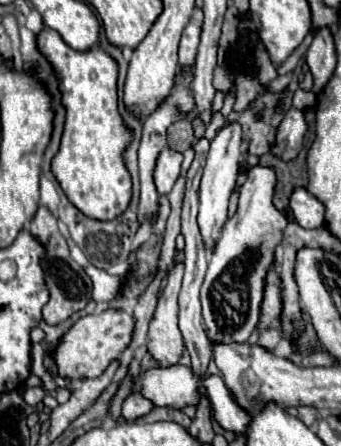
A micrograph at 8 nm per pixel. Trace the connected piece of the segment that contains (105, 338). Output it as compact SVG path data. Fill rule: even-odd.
M109 308L101 314L79 318L69 328L69 332L57 342L57 346L47 354L51 354L55 358L61 378L71 378L71 380L97 378L115 360L115 356L127 348L127 344L131 342L131 332L133 332L131 316L121 310Z

